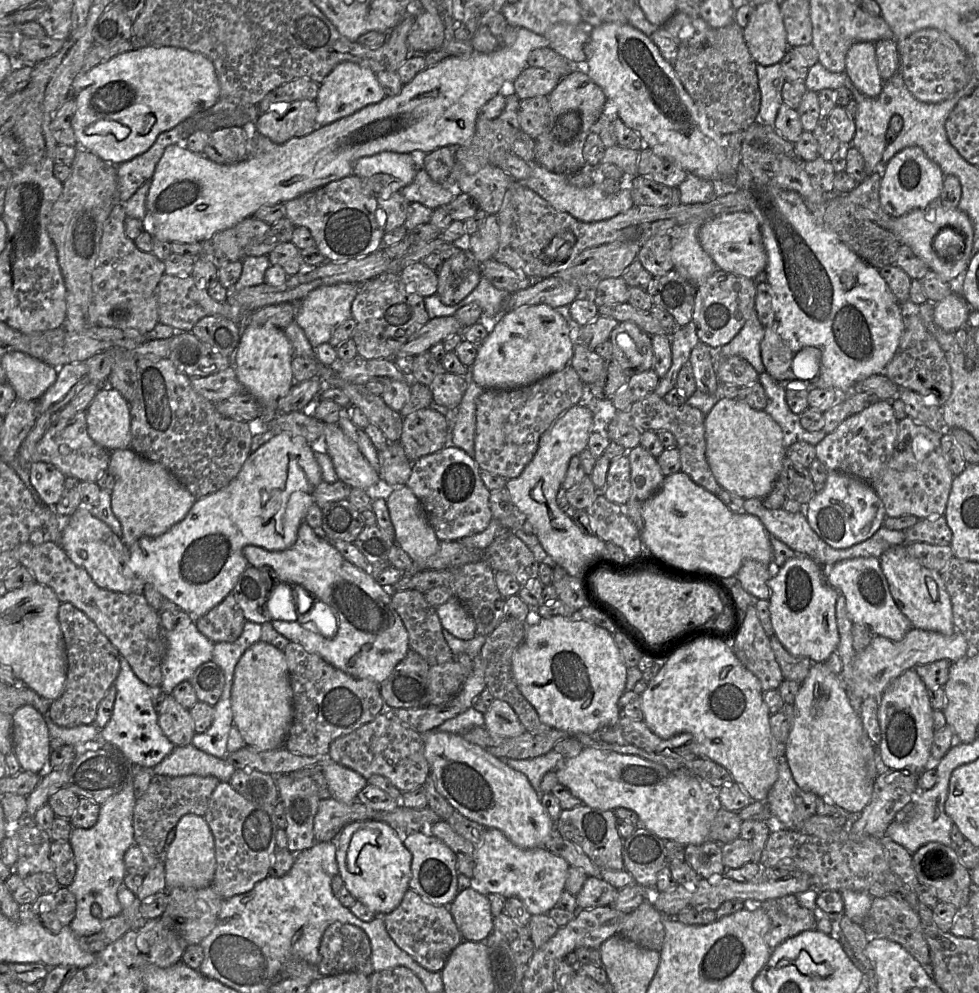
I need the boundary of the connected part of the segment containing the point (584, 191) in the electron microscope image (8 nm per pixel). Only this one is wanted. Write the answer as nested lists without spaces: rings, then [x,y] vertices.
[[[536,162],[529,163],[531,165],[530,176],[517,182],[537,193],[556,210],[567,212],[579,221],[596,222],[607,220],[626,212],[634,206],[631,190],[628,188],[621,189],[613,195],[605,194],[601,189],[601,184],[598,182],[594,182],[586,188],[577,188],[569,183],[568,174],[557,174]]]

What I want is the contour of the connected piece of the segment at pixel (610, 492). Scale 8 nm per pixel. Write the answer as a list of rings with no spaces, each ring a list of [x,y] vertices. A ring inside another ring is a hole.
[[[627,453],[610,462],[601,493],[612,503],[625,505],[631,495],[630,462]]]

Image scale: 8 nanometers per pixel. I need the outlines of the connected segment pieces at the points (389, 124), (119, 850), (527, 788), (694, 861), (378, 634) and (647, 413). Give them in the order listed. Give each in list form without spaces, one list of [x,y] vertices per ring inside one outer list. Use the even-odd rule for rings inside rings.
[[[508,25],[502,35],[502,44],[493,52],[474,51],[468,57],[449,56],[419,72],[403,85],[397,95],[386,95],[378,103],[367,105],[331,124],[317,127],[306,136],[276,144],[263,135],[251,132],[250,157],[238,163],[218,164],[203,153],[191,152],[184,144],[169,145],[155,168],[146,199],[147,212],[154,220],[152,236],[171,243],[202,243],[216,233],[252,217],[263,205],[285,203],[330,182],[353,175],[354,163],[362,157],[392,151],[410,153],[420,159],[423,154],[440,147],[469,145],[475,134],[480,108],[496,94],[510,91],[509,86],[528,66],[529,53],[544,47],[549,47],[544,35]]]
[[[131,780],[119,793],[100,805],[98,821],[93,827],[73,828],[71,831],[69,842],[74,852],[76,874],[67,888],[75,895],[76,913],[69,926],[79,937],[100,932],[105,920],[122,912],[117,892],[127,874],[124,855],[135,843],[133,813],[136,801]]]
[[[431,730],[423,733],[424,756],[437,791],[466,818],[486,828],[500,830],[514,845],[523,849],[543,847],[545,839],[555,830],[555,822],[543,808],[528,778],[508,766],[503,760],[478,745],[466,741],[460,734]]]
[[[710,841],[700,845],[687,845],[685,862],[703,879],[720,878],[726,870],[722,862],[722,845]]]
[[[307,522],[301,523],[296,542],[286,550],[269,551],[247,545],[242,553],[250,566],[270,570],[276,578],[301,586],[316,600],[321,601],[316,602],[307,614],[294,620],[271,621],[274,629],[290,641],[301,644],[306,651],[319,655],[351,676],[367,678],[378,684],[387,679],[406,656],[410,649],[409,635],[392,605],[393,593],[387,592],[373,575],[347,561],[325,536],[319,535]],[[328,607],[336,619],[336,633],[329,638],[316,630],[316,623],[320,630],[328,629],[327,620],[330,617],[321,616],[320,613]]]
[[[652,392],[645,398],[633,403],[628,409],[616,412],[619,420],[635,427],[641,433],[645,431],[666,430],[671,432],[677,442],[681,460],[681,471],[690,479],[714,495],[722,489],[717,483],[706,458],[705,415],[697,408],[684,403],[670,405],[664,398]]]

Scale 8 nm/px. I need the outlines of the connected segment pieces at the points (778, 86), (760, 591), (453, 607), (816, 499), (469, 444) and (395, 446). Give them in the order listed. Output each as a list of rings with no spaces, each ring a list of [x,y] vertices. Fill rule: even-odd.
[[[780,62],[771,66],[756,64],[756,72],[761,96],[758,121],[774,127],[779,107],[783,103],[784,73]]]
[[[744,560],[735,577],[752,596],[760,600],[769,600],[770,589],[767,583],[778,570],[779,567],[773,561],[764,564],[756,560]]]
[[[450,598],[436,609],[442,627],[452,635],[462,640],[469,640],[475,637],[475,620],[457,598]]]
[[[829,471],[827,479],[805,507],[813,531],[834,549],[846,549],[872,537],[884,523],[885,508],[873,486],[861,479]]]
[[[471,367],[465,376],[467,389],[456,409],[455,423],[451,424],[452,446],[462,449],[469,456],[474,456],[474,439],[476,431],[476,402],[484,389],[472,378]]]
[[[390,443],[378,453],[379,477],[389,488],[404,487],[411,475],[412,463],[407,459],[400,443]]]

